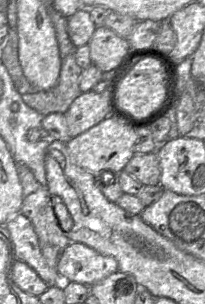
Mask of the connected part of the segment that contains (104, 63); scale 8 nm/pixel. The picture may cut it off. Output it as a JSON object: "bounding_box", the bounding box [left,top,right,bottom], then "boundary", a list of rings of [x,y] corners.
{"bounding_box":[88,26,129,72],"boundary":[[[104,26],[96,28],[88,45],[92,64],[102,72],[113,71],[129,47],[127,39]]]}

